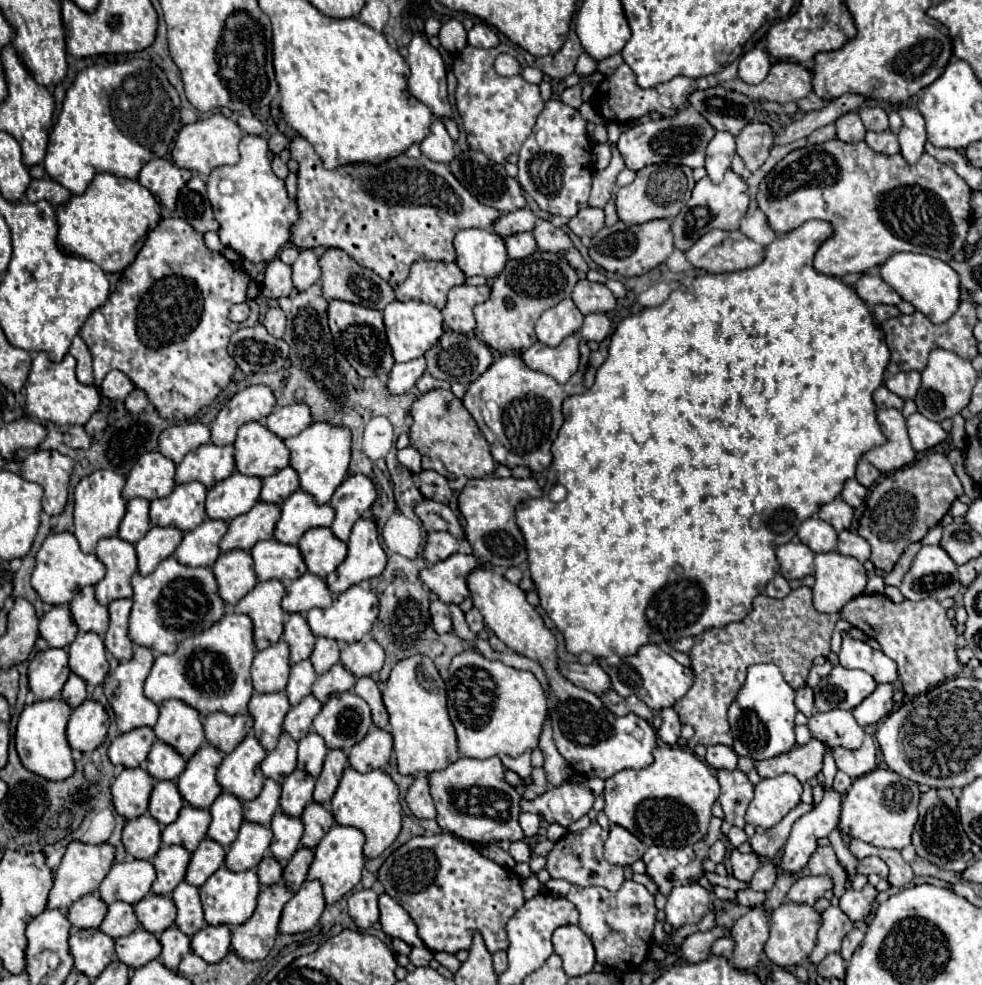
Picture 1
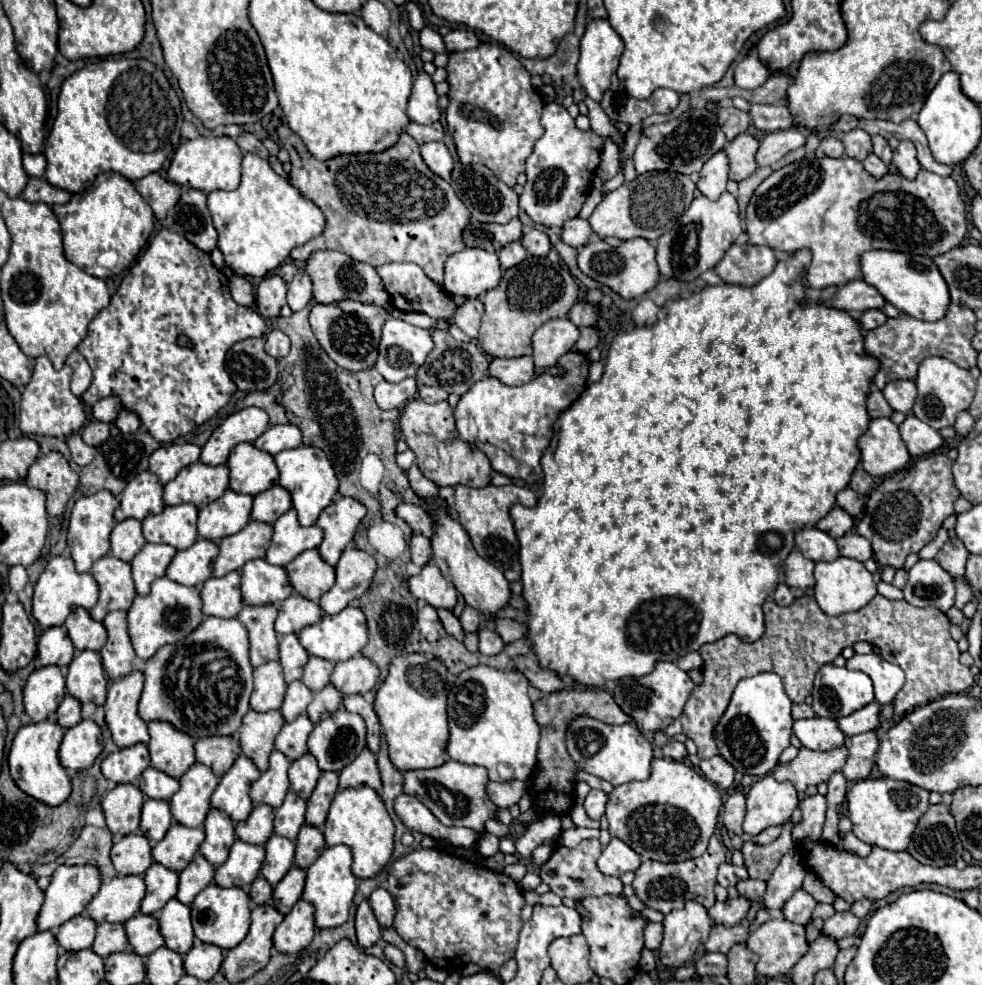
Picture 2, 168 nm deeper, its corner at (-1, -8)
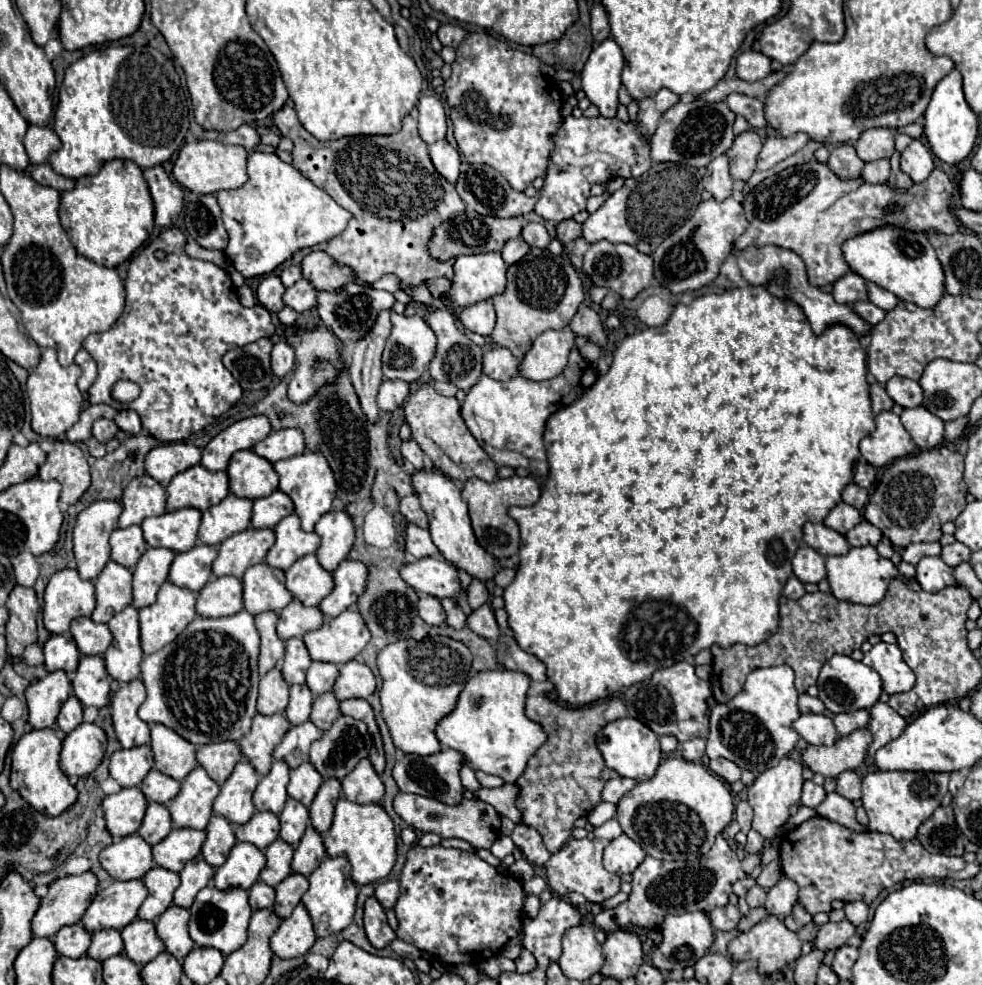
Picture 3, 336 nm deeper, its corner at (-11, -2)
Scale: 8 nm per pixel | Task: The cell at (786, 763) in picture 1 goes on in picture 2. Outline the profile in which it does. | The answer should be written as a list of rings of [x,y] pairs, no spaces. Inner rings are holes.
[[[845,746],[827,750],[827,752],[815,752],[809,748],[801,748],[797,758],[787,764],[779,764],[773,770],[773,776],[779,782],[789,780],[799,792],[805,792],[805,788],[811,784],[817,786],[819,782],[827,782],[833,772],[843,768],[845,760],[847,760]]]

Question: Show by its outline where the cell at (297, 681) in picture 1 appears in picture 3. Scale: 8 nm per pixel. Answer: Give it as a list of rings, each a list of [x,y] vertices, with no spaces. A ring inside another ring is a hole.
[[[305,684],[291,686],[285,716],[289,718],[289,722],[293,726],[297,726],[297,724],[301,724],[301,722],[305,722],[309,718],[311,704],[313,704],[313,696],[311,696],[311,692],[309,692],[309,688]]]

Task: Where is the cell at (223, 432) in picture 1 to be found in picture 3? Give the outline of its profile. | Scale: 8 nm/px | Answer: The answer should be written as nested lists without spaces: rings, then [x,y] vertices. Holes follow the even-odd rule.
[[[253,416],[253,418],[239,420],[231,424],[229,428],[225,428],[223,432],[219,432],[203,448],[201,466],[213,472],[225,470],[233,452],[253,448],[257,442],[261,442],[261,438],[267,438],[269,432],[271,432],[271,424],[265,416]]]

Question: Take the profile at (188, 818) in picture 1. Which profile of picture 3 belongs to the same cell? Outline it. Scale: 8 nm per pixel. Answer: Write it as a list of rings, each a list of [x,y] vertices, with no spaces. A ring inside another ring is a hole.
[[[173,828],[171,834],[153,846],[153,860],[157,866],[171,872],[181,872],[193,860],[205,842],[205,832],[191,828]]]

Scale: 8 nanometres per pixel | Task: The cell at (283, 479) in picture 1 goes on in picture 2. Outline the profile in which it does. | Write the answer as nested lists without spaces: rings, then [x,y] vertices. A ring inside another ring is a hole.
[[[275,484],[269,490],[265,490],[265,492],[261,492],[261,494],[255,496],[251,518],[253,520],[259,520],[259,522],[273,524],[291,506],[293,506],[291,504],[291,494],[283,486]]]

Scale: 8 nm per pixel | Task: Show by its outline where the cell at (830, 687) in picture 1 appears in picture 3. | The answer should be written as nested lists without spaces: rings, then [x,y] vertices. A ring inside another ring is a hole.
[[[835,654],[825,666],[821,668],[821,674],[817,678],[817,688],[819,688],[819,700],[825,704],[825,708],[831,714],[839,712],[855,712],[855,710],[869,710],[881,696],[881,678],[879,674],[865,666],[863,662],[855,662],[853,658],[845,654]]]

